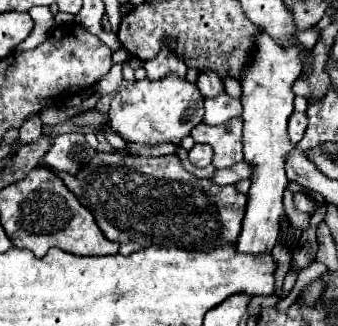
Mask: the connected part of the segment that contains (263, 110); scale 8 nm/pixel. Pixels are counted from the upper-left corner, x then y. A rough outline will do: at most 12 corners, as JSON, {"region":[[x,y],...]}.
{"region":[[259,34],[243,74],[243,154],[253,164],[237,252],[279,236],[287,118],[299,50]]}

